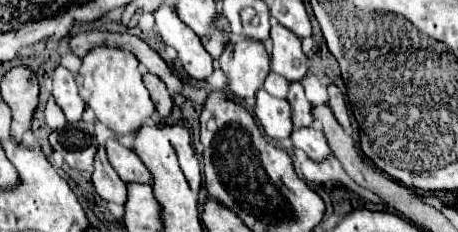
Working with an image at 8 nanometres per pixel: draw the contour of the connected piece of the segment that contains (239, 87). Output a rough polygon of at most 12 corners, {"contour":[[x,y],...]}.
{"contour":[[227,44],[229,90],[255,96],[271,70],[265,44]]}

